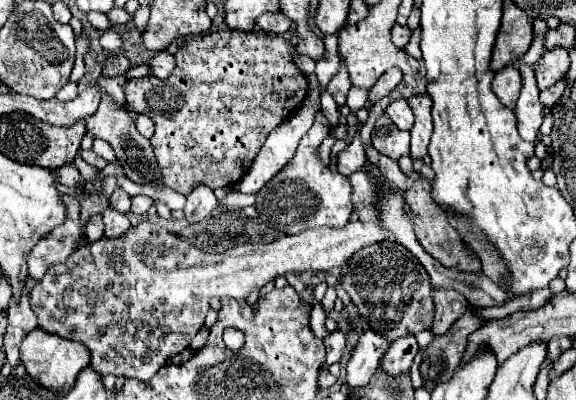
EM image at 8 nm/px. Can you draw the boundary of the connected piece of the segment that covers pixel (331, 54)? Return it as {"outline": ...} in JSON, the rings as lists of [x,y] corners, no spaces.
{"outline":[[[323,36],[323,42],[325,42],[325,58],[317,64],[315,68],[315,74],[321,82],[321,88],[327,88],[329,80],[333,78],[333,74],[339,70],[339,56],[337,56],[337,36]]]}

